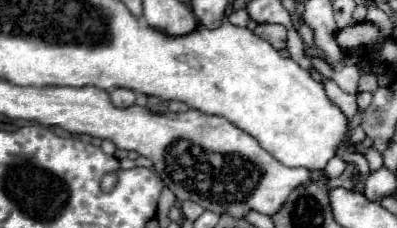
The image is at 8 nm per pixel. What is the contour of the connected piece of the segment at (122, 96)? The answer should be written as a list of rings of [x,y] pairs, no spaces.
[[[116,88],[110,92],[110,100],[114,102],[114,106],[134,106],[136,92],[126,90],[126,88]]]

